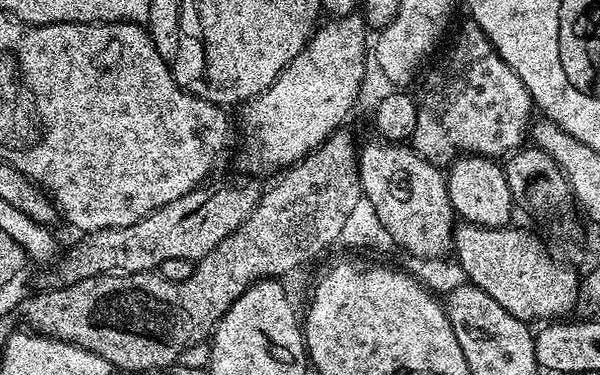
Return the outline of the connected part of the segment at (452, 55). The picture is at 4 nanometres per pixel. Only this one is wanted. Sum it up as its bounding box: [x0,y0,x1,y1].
[410,18,534,166]

